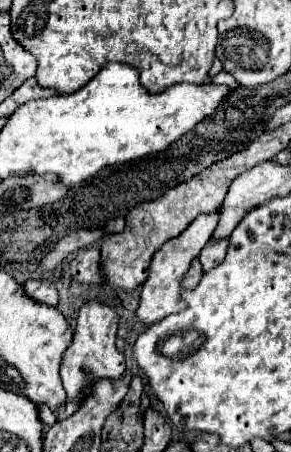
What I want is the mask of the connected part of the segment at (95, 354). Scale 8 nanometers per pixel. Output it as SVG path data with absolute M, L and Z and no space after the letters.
M87 301L77 317L77 327L71 345L67 347L63 355L63 365L61 365L61 379L63 387L67 391L69 401L75 401L77 397L83 395L83 391L93 383L101 379L111 379L117 381L117 377L123 377L125 373L125 357L123 353L117 351L115 347L115 335L117 335L117 313L101 305L97 301Z

